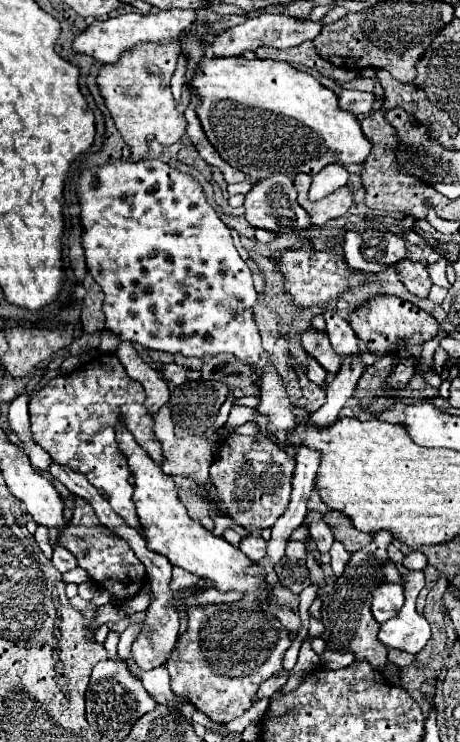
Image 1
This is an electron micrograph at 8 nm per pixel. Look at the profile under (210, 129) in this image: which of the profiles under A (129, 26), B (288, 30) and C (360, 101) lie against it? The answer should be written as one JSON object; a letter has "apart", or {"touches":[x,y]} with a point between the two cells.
{"A":"apart","B":{"touches":[222,56]},"C":{"touches":[342,109]}}

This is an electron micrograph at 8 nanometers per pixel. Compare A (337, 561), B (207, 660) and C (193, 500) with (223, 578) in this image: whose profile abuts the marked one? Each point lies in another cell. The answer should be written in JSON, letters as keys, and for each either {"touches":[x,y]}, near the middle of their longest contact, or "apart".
{"A":"apart","B":{"touches":[254,597]},"C":{"touches":[189,516]}}

